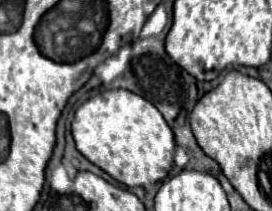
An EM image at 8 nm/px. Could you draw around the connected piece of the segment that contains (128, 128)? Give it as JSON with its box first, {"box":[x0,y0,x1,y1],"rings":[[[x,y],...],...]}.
{"box":[71,90,175,188],"rings":[[[105,90],[83,102],[71,122],[77,150],[127,188],[159,182],[173,166],[175,140],[161,112],[129,90]]]}

